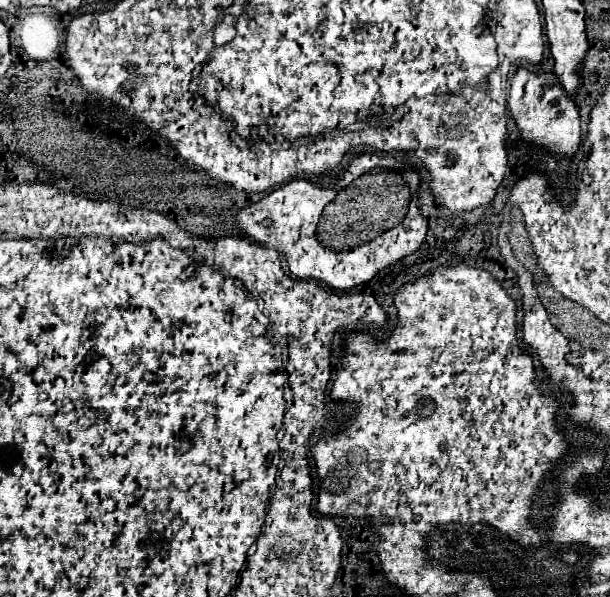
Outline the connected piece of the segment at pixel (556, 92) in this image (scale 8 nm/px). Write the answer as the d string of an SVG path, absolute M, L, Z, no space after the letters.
M519 68L511 78L509 110L523 132L523 138L535 148L547 148L559 154L573 156L579 146L579 112L573 100L563 90L559 78L553 72L535 74L527 68Z

